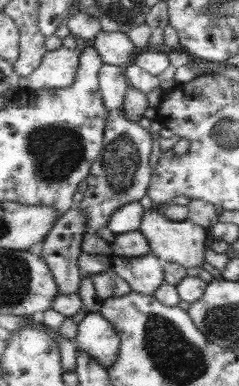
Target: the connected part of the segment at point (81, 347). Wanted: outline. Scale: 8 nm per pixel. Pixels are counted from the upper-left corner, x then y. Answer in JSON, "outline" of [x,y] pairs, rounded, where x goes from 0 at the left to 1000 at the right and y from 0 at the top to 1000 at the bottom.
{"outline":[[[368,808],[326,837],[310,891],[322,915],[368,917],[418,951],[469,956],[502,917],[498,865],[452,826],[402,808]]]}

